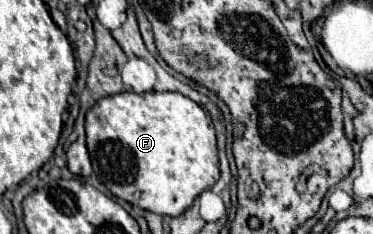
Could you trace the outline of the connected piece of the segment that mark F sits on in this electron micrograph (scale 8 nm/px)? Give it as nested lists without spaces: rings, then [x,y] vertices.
[[[119,92],[101,98],[85,116],[87,148],[93,162],[93,172],[101,184],[115,196],[133,206],[165,216],[183,214],[193,200],[209,190],[220,178],[219,158],[213,120],[191,98],[179,92]]]

